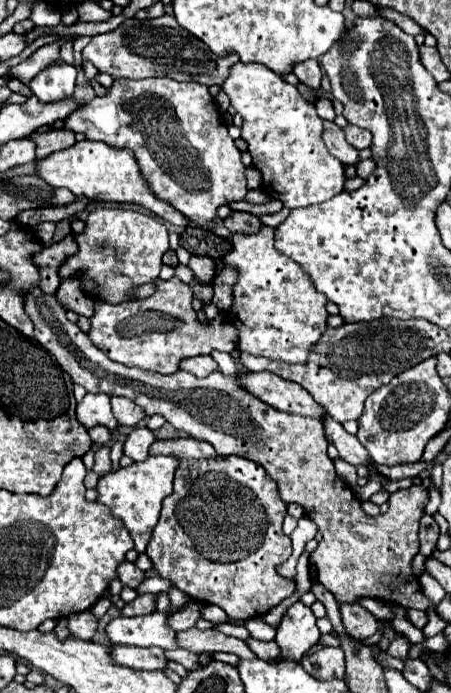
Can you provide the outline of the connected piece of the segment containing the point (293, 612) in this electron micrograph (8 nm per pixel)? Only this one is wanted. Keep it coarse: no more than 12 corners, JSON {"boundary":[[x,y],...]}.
{"boundary":[[293,603],[277,627],[283,659],[299,661],[321,633],[315,615]]}

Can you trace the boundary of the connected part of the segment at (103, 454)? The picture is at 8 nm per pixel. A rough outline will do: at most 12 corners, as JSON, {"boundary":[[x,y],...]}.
{"boundary":[[101,447],[95,453],[97,475],[111,471],[109,449]]}

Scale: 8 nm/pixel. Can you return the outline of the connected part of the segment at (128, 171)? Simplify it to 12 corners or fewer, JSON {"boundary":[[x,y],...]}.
{"boundary":[[85,139],[37,161],[75,197],[135,203],[177,227],[129,149]]}

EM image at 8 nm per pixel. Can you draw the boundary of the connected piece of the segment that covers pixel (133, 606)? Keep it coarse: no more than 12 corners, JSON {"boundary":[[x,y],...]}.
{"boundary":[[137,595],[123,607],[125,617],[149,615],[155,611],[157,595]]}

